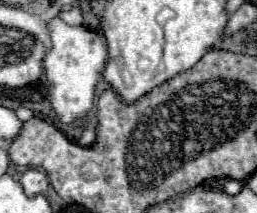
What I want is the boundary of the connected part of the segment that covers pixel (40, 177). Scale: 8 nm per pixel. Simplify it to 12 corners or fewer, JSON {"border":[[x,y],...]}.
{"border":[[27,169],[19,175],[25,195],[45,195],[45,171]]}

